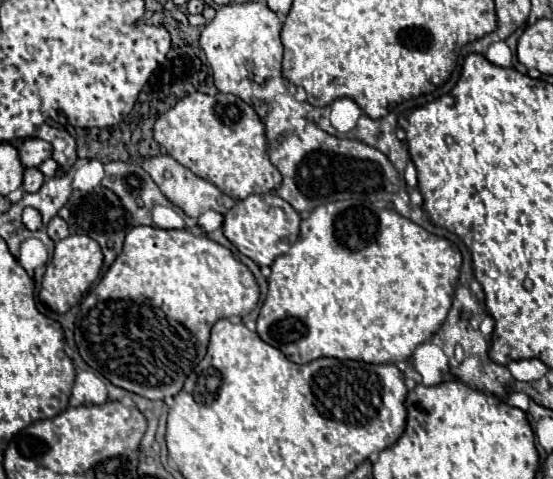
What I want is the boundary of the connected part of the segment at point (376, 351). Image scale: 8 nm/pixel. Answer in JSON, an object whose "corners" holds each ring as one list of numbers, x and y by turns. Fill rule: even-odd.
{"corners":[[369,201,325,203,325,205,315,207,315,211,311,211,311,215,301,221,301,235,299,235,297,243,289,249,289,253,285,257,277,257,275,263,271,265,269,293,267,293,267,299,265,299,259,319,257,319,257,333,265,343,281,349,287,359,291,359,293,363,299,363,299,365,309,363,319,357,357,359,357,361,365,361,365,363,399,363,399,361,409,359,413,355,415,347,429,341,433,337,433,333,443,325,443,321,451,309,451,299,455,293,453,285,459,279,459,267,461,267,461,251,457,249,457,245,453,245,449,239,443,239,443,237,437,237,437,235,425,231,423,227,401,217,393,209,377,207]]}

